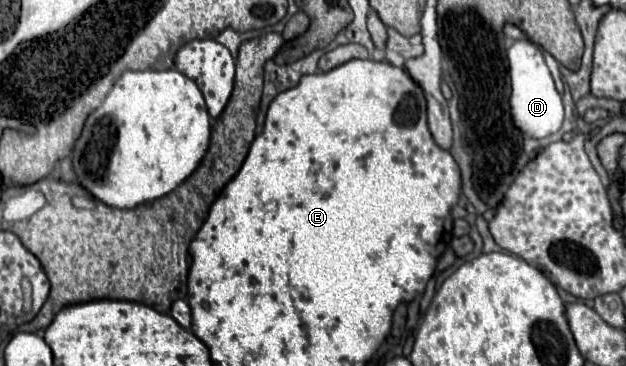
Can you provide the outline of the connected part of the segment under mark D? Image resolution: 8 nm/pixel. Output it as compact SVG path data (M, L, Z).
M515 40L509 50L509 72L511 72L511 112L517 128L533 138L545 138L557 132L563 124L563 104L555 90L551 72L545 64L543 52L529 40Z

